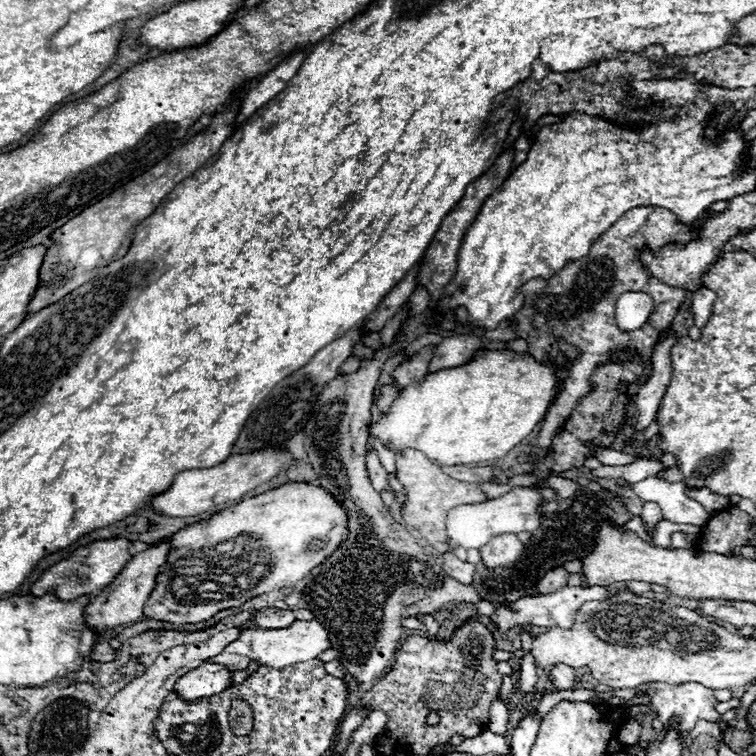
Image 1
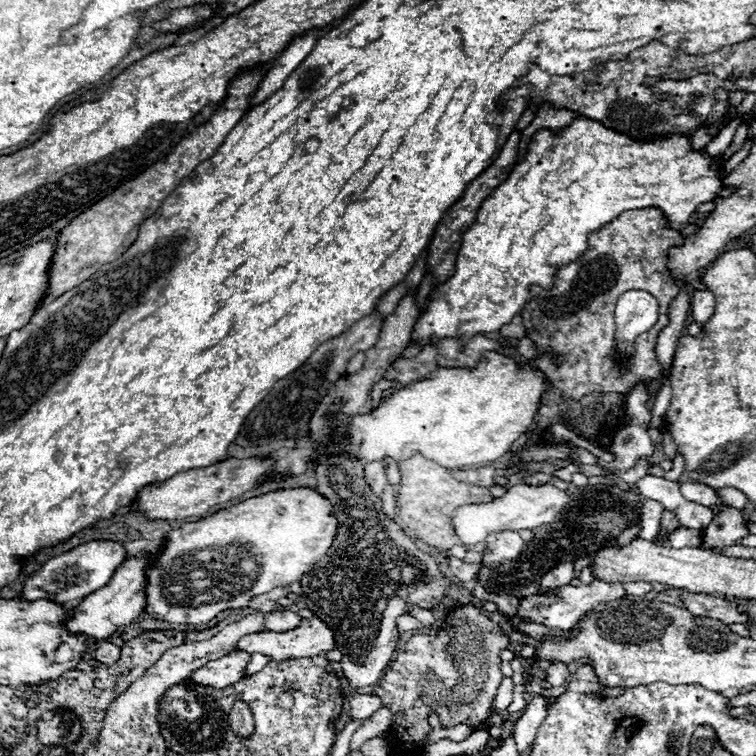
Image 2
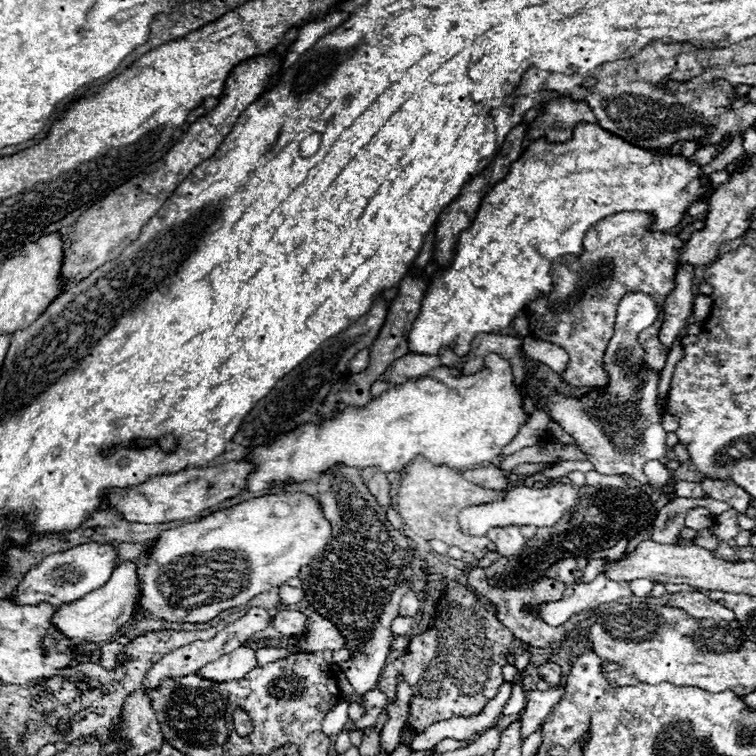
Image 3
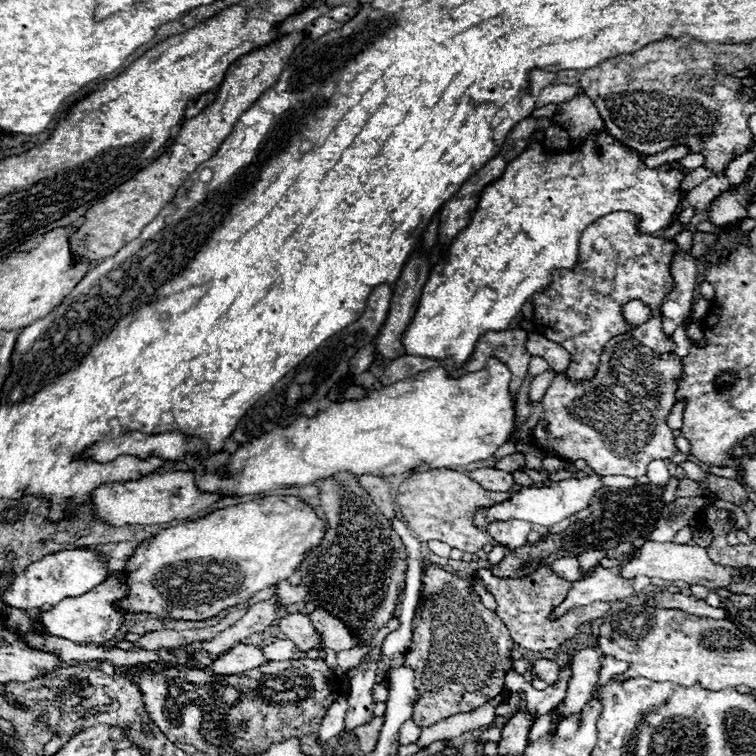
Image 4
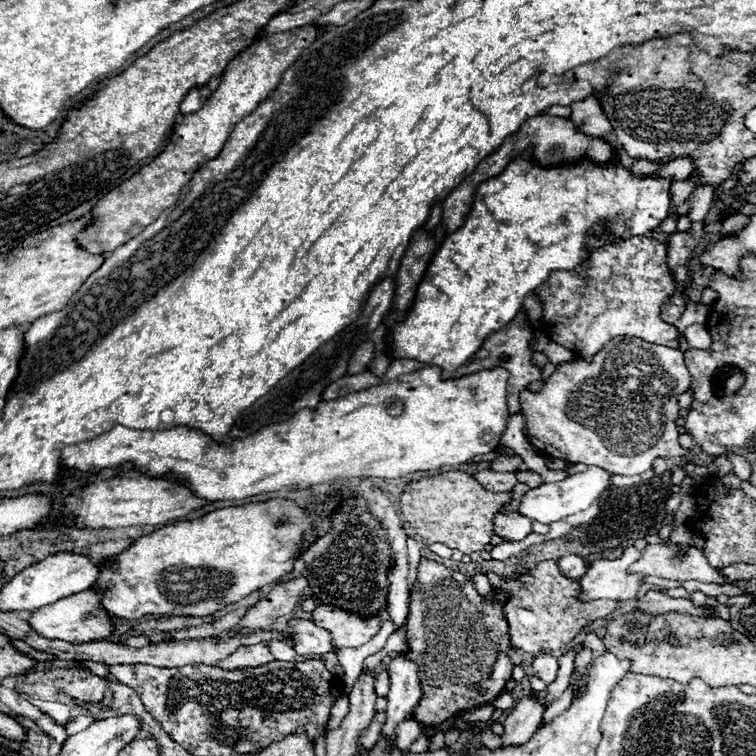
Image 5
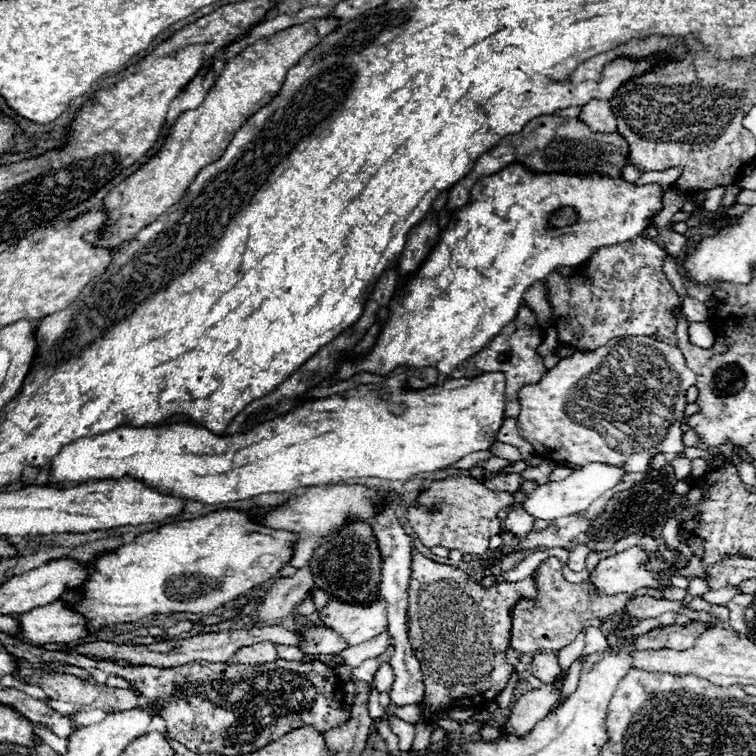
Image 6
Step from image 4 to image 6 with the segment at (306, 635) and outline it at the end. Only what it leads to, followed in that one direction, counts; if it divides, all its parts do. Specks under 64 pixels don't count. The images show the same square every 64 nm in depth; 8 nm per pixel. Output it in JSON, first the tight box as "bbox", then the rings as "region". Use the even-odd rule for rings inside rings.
{"bbox":[300,626,348,654],"region":[[[304,626],[302,634],[304,642],[300,642],[300,648],[306,654],[340,654],[348,648],[348,642],[330,628],[324,630],[322,626]]]}

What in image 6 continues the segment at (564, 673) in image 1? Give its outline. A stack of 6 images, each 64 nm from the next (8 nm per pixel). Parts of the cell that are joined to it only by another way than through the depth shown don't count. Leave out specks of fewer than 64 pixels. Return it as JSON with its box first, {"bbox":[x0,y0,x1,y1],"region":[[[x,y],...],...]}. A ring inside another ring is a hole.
{"bbox":[530,654,560,682],"region":[[[536,654],[530,664],[530,674],[542,682],[552,682],[560,672],[558,658],[554,654]]]}

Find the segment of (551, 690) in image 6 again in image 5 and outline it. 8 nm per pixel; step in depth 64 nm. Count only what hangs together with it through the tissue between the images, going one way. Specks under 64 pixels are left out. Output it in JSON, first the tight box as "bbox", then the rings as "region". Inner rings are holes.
{"bbox":[502,696,546,746],"region":[[[526,696],[522,700],[516,702],[516,706],[512,708],[512,712],[508,714],[508,718],[504,720],[504,734],[502,734],[502,744],[510,746],[510,744],[526,744],[532,734],[536,732],[538,724],[542,722],[542,714],[544,714],[546,706],[542,706],[536,698]]]}

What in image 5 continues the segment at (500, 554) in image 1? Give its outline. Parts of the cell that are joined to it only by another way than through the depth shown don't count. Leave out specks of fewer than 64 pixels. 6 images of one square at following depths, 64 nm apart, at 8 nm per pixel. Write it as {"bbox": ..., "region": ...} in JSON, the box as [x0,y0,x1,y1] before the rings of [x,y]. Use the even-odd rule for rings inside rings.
{"bbox":[494,482,532,542],"region":[[[518,482],[516,490],[512,490],[512,502],[508,506],[502,508],[502,512],[498,512],[494,516],[494,532],[498,536],[502,536],[508,542],[518,542],[524,540],[530,532],[532,532],[532,520],[518,514],[516,508],[520,504],[520,498],[530,490],[528,484]]]}

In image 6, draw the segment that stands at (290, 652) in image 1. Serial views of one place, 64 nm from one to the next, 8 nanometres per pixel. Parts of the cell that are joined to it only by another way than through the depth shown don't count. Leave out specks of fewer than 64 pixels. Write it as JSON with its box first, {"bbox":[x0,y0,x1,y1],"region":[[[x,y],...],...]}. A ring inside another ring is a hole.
{"bbox":[318,596,388,646],"region":[[[378,596],[370,604],[334,600],[318,612],[322,626],[336,630],[350,646],[382,634],[388,626],[386,600]]]}

